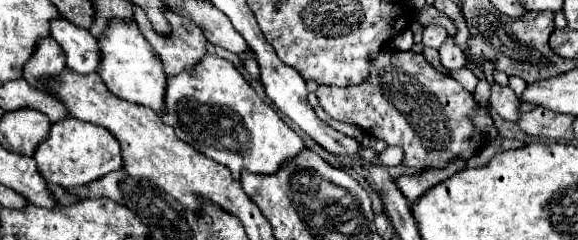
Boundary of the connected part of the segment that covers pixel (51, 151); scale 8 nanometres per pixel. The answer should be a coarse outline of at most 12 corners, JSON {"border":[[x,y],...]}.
{"border":[[79,119],[51,125],[33,159],[79,187],[123,167],[119,141]]}

